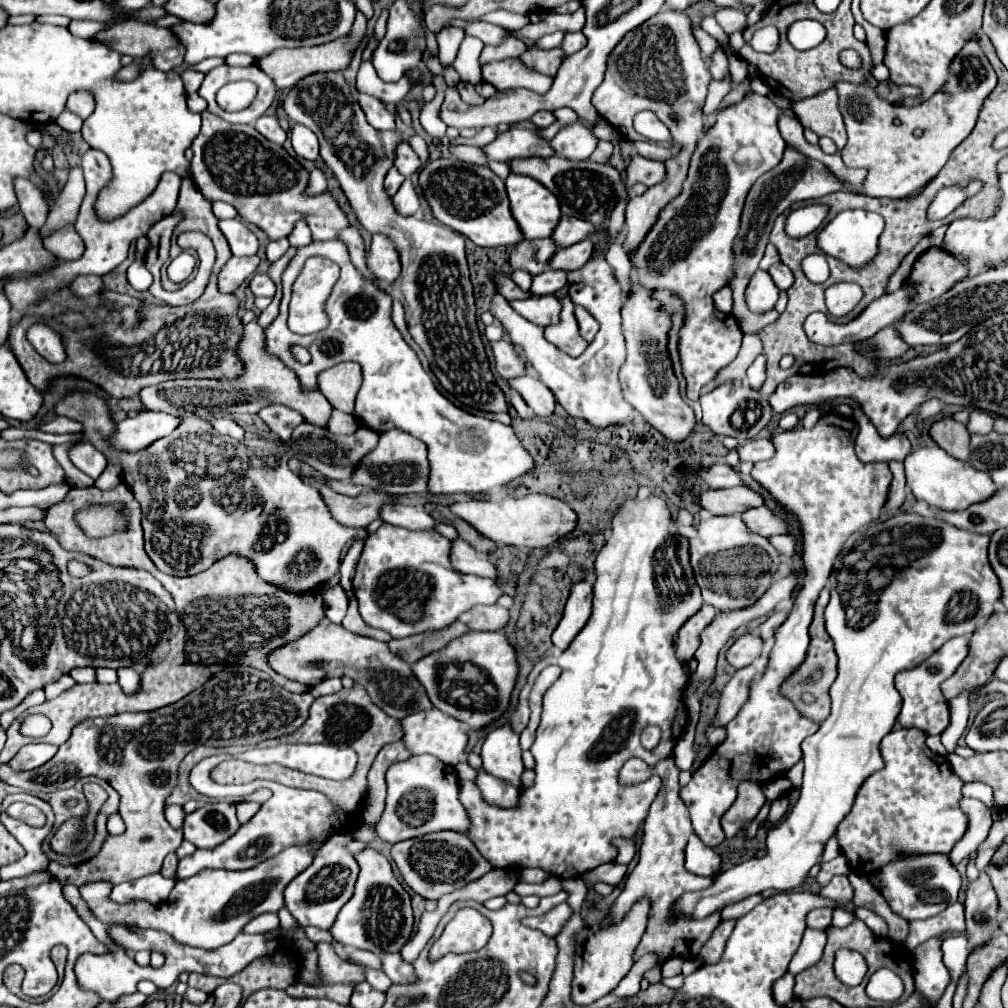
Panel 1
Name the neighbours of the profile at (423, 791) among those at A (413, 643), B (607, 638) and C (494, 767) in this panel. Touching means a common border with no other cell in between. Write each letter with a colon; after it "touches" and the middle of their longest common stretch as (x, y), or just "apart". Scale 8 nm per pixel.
A: apart
B: touches (462, 805)
C: apart

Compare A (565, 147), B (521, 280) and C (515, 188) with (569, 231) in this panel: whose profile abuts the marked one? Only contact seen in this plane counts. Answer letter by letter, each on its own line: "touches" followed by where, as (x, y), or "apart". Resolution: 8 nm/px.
A: apart
B: apart
C: touches (555, 225)

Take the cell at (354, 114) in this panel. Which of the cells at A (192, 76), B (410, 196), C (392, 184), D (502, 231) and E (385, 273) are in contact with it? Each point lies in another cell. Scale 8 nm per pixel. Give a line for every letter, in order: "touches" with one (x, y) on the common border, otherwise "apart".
A: apart
B: touches (399, 213)
C: touches (384, 186)
D: touches (451, 229)
E: touches (396, 253)

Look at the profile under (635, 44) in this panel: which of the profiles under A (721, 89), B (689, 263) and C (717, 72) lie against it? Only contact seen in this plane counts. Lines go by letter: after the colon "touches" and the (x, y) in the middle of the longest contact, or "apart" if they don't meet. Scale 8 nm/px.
A: touches (705, 97)
B: touches (672, 198)
C: touches (709, 69)

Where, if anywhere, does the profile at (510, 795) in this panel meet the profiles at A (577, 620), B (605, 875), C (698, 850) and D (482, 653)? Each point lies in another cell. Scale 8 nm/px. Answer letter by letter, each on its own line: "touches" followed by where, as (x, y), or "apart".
A: apart
B: apart
C: apart
D: apart

